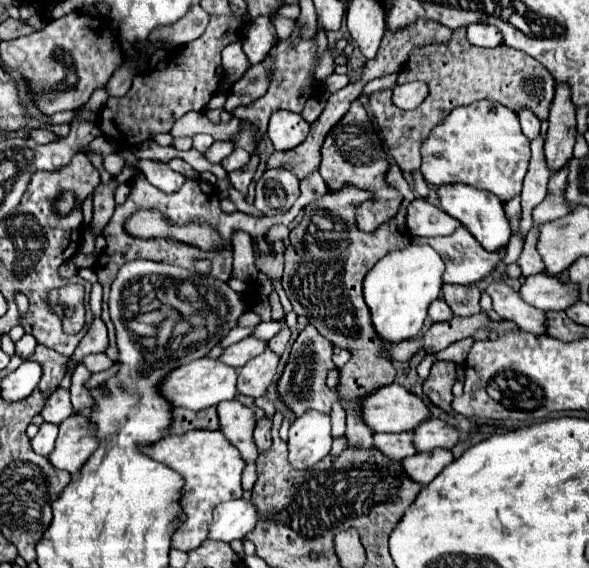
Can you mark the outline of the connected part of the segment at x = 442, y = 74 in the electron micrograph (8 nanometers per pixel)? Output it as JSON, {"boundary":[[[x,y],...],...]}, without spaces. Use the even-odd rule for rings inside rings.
{"boundary":[[[466,28],[454,30],[448,42],[442,44],[432,42],[426,48],[414,48],[406,62],[406,72],[398,74],[396,84],[406,84],[414,80],[422,80],[430,88],[428,98],[414,110],[396,108],[392,104],[390,88],[374,92],[370,96],[370,108],[382,130],[386,152],[404,172],[414,172],[420,168],[422,162],[420,146],[428,138],[430,130],[444,118],[444,112],[450,112],[456,106],[466,106],[478,100],[490,100],[510,108],[516,114],[522,108],[530,108],[538,116],[538,120],[546,120],[556,86],[556,80],[542,64],[538,64],[538,60],[516,58],[516,66],[508,66],[508,52],[504,48],[488,50],[470,44],[466,38]]]}

